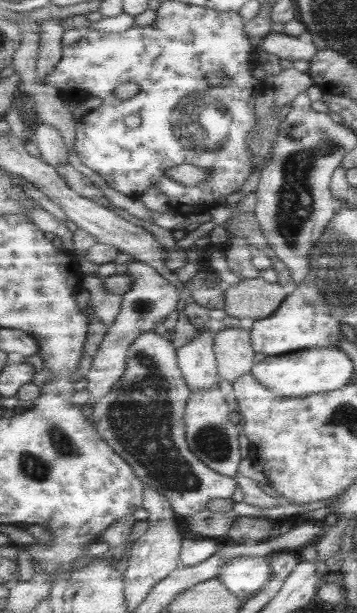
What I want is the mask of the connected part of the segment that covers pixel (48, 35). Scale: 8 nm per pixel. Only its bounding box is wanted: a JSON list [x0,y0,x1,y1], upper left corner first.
[38,19,66,83]

